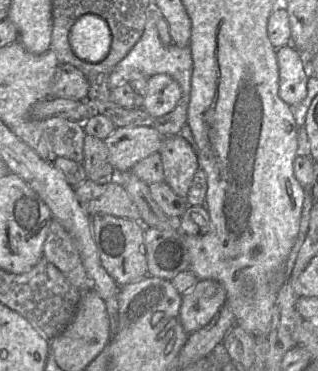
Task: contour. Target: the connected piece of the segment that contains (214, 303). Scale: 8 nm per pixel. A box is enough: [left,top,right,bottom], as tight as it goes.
[180,280,226,335]

